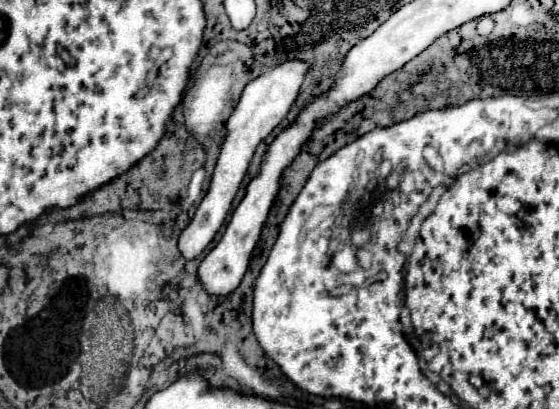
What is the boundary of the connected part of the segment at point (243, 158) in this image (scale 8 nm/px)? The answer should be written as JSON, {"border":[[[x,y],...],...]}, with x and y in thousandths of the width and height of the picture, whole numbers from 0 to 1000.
{"border":[[[531,147],[506,152],[503,161],[492,161],[488,171],[474,176],[470,186],[449,196],[438,210],[438,220],[428,240],[428,254],[420,259],[417,279],[406,293],[406,333],[395,357],[395,377],[392,377],[392,391],[388,391],[388,406],[385,406],[385,421],[377,435],[377,455],[374,455],[367,484],[360,489],[345,538],[320,577],[320,611],[335,636],[345,636],[349,626],[356,626],[374,601],[374,592],[381,587],[388,562],[399,553],[399,543],[410,523],[413,494],[442,421],[449,381],[456,377],[456,362],[463,357],[467,342],[478,337],[478,323],[485,323],[485,313],[492,313],[517,279],[517,269],[531,240],[535,210],[542,200],[546,171],[549,171],[546,152],[531,152]]]}

